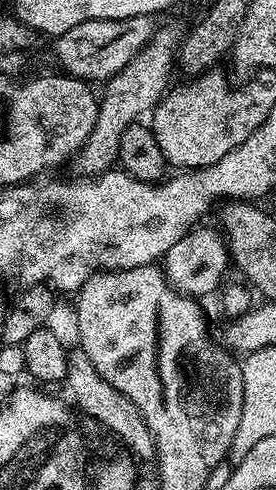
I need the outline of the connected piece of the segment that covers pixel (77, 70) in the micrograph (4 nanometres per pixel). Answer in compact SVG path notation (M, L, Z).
M150 16L81 22L81 26L73 26L73 30L54 37L55 56L61 63L71 64L70 75L84 82L106 82L146 47L157 32L155 22Z

